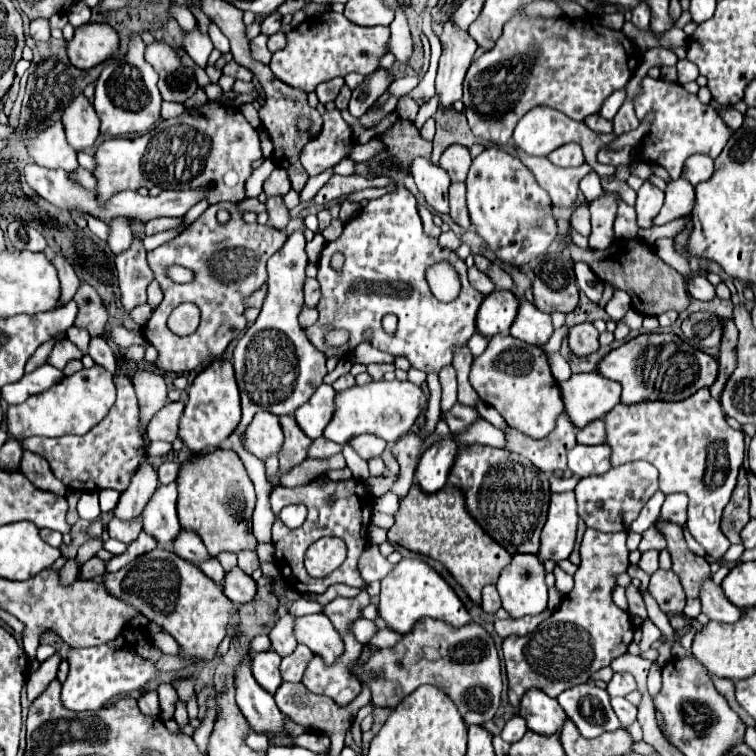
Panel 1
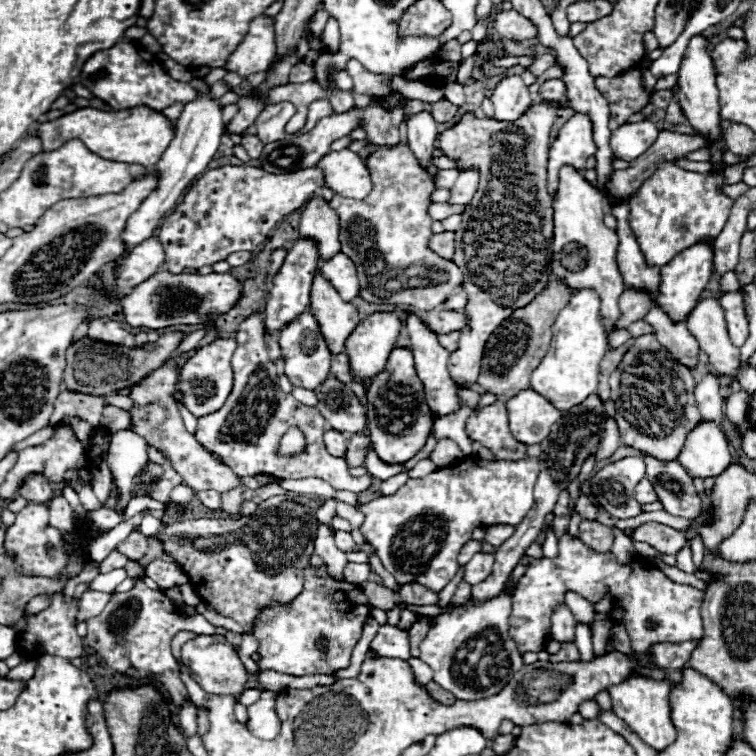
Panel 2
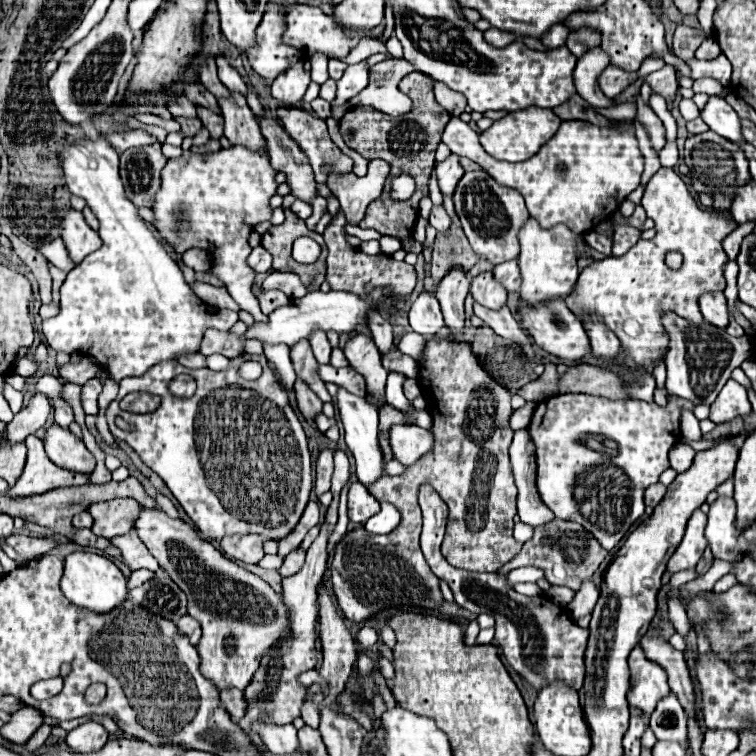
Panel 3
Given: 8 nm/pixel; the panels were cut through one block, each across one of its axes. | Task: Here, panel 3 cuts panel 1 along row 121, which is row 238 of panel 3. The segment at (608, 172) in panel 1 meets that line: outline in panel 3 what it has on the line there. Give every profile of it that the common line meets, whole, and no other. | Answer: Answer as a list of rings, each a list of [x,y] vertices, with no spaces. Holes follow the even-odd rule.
[[[528,218],[528,222],[520,230],[520,246],[520,298],[530,306],[544,304],[554,298],[568,298],[580,274],[576,266],[576,234],[566,226],[542,228],[534,218]]]

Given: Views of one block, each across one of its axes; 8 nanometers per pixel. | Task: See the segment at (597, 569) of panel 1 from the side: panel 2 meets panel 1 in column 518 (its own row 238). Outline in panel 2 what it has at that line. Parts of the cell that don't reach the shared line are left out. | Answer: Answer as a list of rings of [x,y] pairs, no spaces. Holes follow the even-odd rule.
[[[674,162],[660,164],[660,168],[630,196],[630,226],[644,250],[648,266],[666,266],[680,250],[704,238],[716,238],[734,204],[734,200],[722,194],[720,188],[740,180],[742,164],[734,164],[720,174],[690,172],[678,168]]]

